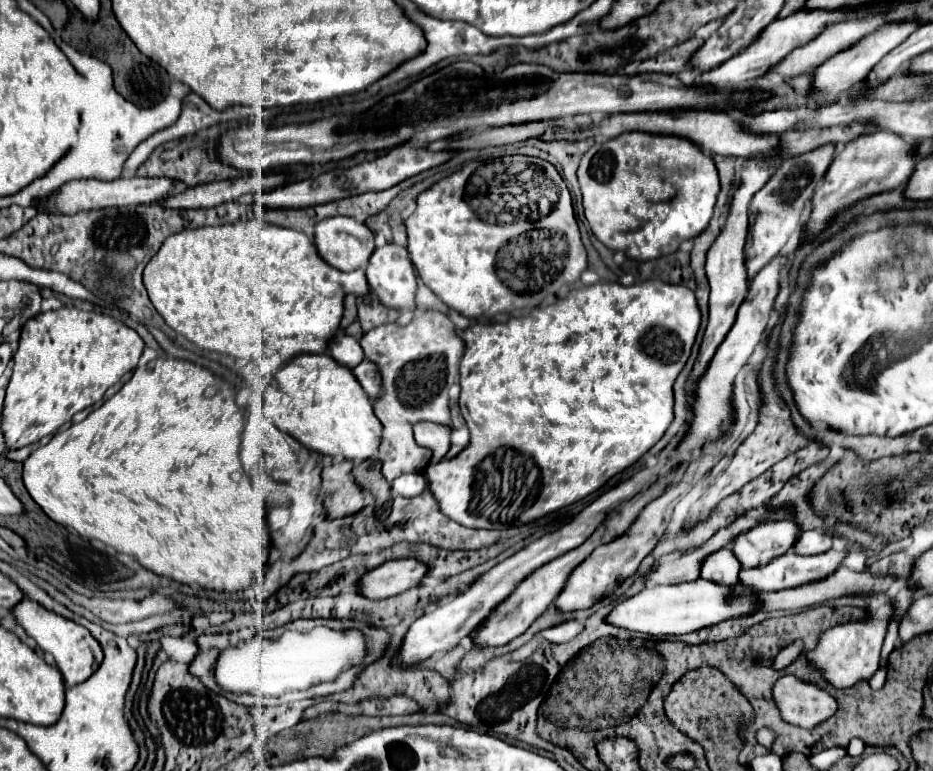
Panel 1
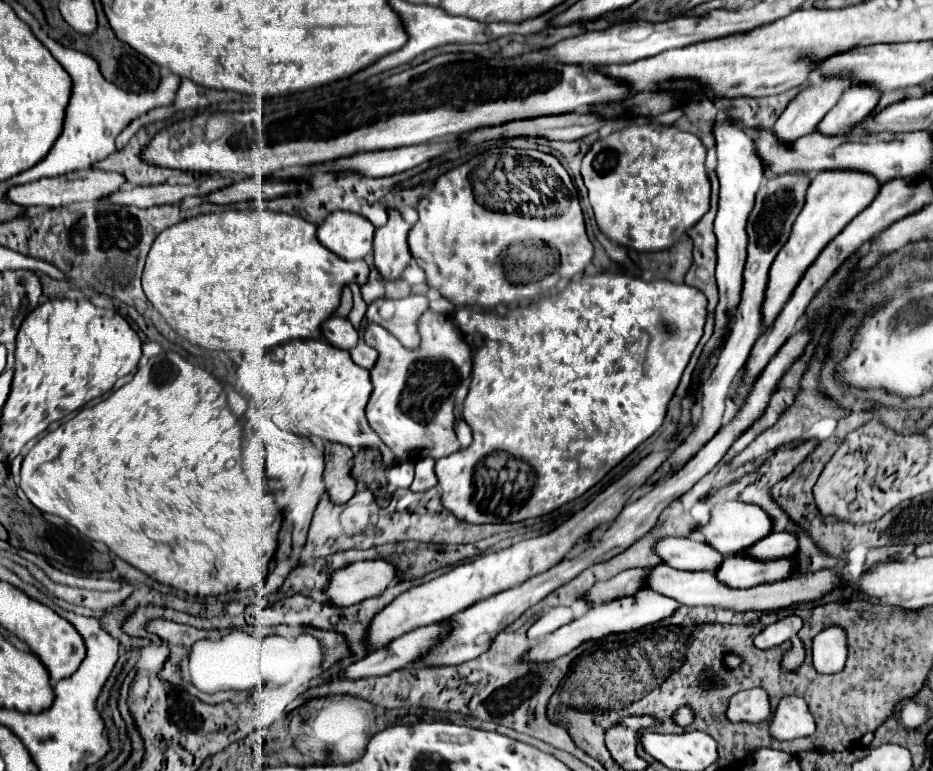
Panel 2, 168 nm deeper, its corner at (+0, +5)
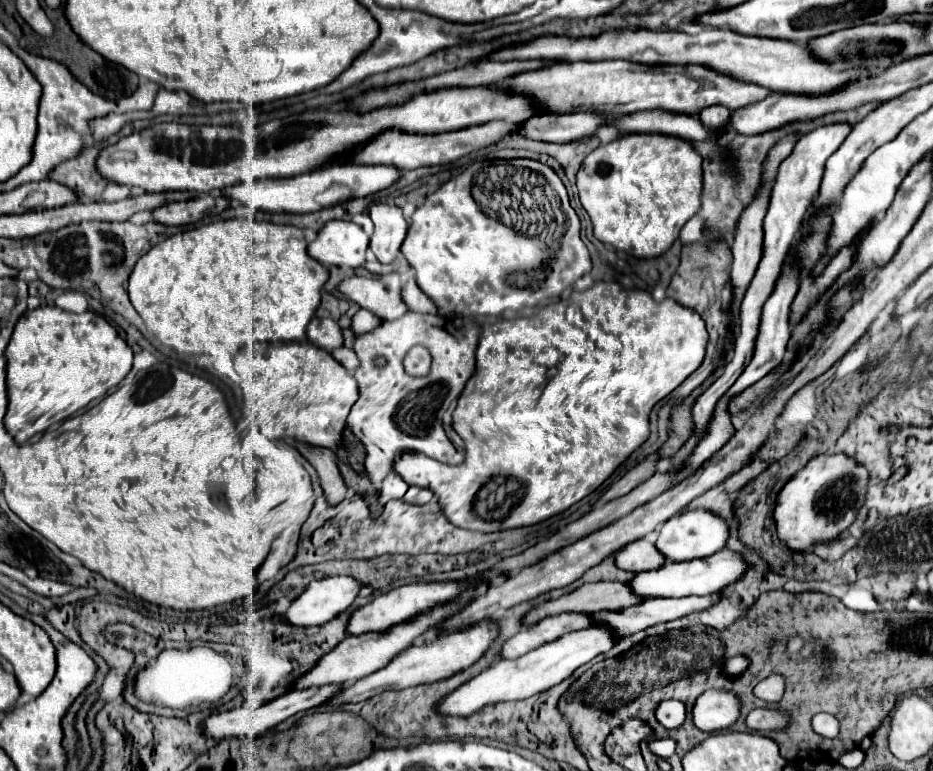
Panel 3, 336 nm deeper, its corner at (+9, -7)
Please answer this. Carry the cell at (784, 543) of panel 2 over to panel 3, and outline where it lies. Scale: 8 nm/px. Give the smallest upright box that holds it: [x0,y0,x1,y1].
[630,548,748,598]

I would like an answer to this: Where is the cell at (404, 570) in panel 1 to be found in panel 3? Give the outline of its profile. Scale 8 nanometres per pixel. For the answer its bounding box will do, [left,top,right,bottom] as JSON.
[284,576,362,626]

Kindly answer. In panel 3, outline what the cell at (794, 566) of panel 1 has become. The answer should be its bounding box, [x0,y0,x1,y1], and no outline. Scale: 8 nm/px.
[592,592,720,636]

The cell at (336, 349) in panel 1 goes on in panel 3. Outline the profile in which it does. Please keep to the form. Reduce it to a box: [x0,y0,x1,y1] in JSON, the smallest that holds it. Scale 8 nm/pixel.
[306,318,344,352]

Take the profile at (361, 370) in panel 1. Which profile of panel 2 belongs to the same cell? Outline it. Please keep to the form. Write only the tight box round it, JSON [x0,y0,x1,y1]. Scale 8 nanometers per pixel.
[351,342,377,368]

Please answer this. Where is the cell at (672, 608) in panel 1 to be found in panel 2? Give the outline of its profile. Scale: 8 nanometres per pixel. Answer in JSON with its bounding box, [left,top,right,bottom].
[523,590,679,664]

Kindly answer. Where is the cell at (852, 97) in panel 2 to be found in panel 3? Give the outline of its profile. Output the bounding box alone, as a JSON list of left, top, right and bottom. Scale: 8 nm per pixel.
[670,122,852,470]

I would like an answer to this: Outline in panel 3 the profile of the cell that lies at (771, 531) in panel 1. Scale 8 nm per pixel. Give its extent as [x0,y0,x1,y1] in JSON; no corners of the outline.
[656,510,730,562]

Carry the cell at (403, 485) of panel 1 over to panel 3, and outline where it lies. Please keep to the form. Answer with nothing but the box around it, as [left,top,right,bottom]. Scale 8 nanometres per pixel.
[379,472,408,505]

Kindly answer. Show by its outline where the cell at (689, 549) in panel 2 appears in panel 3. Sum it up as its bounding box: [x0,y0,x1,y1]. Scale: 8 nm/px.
[616,538,666,572]

